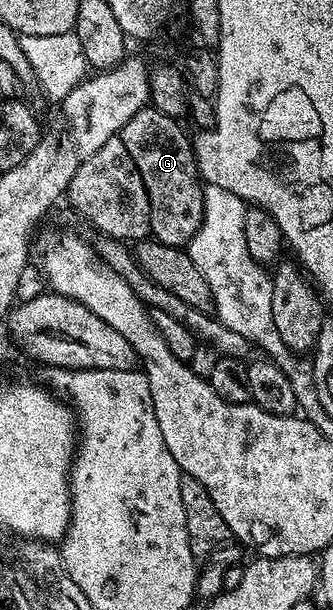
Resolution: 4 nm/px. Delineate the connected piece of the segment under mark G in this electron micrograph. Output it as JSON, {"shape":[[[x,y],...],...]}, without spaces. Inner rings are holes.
{"shape":[[[148,107],[137,111],[121,134],[141,179],[145,179],[145,191],[151,208],[151,237],[163,244],[186,247],[197,235],[203,222],[203,186],[199,168],[195,166],[195,150],[192,138],[187,137],[180,122]]]}

